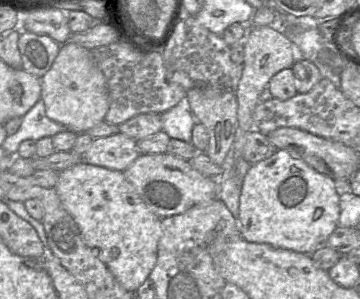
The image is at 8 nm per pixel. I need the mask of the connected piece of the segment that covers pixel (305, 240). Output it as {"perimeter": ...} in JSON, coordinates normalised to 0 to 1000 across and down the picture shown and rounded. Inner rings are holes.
{"perimeter":[[[769,502],[753,525],[700,548],[678,592],[664,669],[664,773],[686,809],[864,853],[939,759],[942,669],[928,599],[881,575],[800,505]]]}

